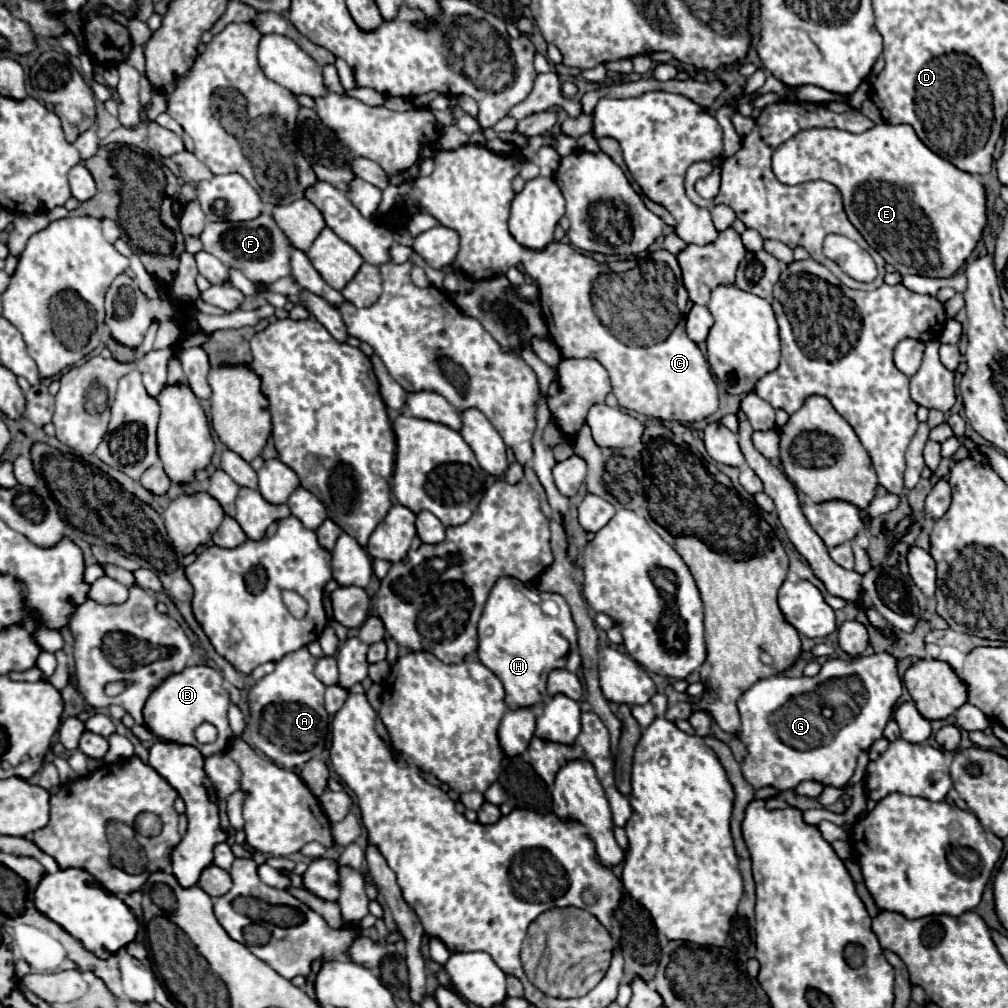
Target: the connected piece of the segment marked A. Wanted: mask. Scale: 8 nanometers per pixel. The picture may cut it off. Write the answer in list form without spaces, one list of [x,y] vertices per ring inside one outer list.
[[[301,647],[277,661],[275,671],[257,681],[249,691],[251,721],[247,729],[251,733],[251,743],[275,765],[285,769],[301,769],[325,747],[329,715],[323,707],[325,685],[313,673],[315,661],[317,659],[307,651],[307,647]]]

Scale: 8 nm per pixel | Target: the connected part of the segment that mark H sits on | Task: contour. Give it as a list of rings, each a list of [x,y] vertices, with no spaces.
[[[509,579],[509,583],[509,587],[493,587],[489,593],[479,621],[477,653],[481,663],[503,683],[509,709],[535,707],[547,699],[547,675],[553,669],[563,669],[567,653],[577,650],[577,628],[561,595],[531,589],[517,579]]]

